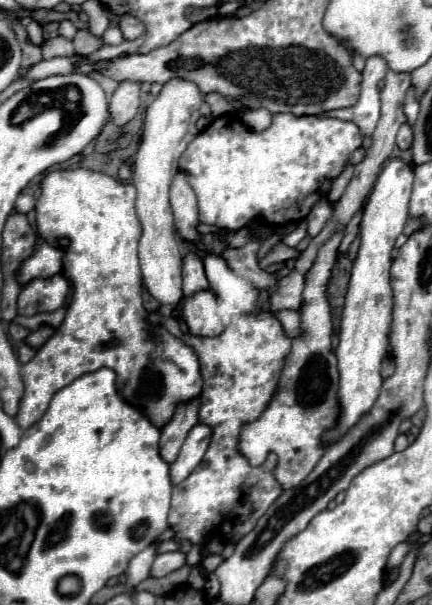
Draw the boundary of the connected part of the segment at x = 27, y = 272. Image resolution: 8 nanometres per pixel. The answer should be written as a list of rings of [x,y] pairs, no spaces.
[[[39,239],[35,253],[27,261],[23,261],[19,269],[19,275],[17,275],[19,283],[25,285],[35,277],[51,277],[51,275],[61,273],[63,269],[61,259],[63,259],[63,249],[51,247],[43,239]]]

